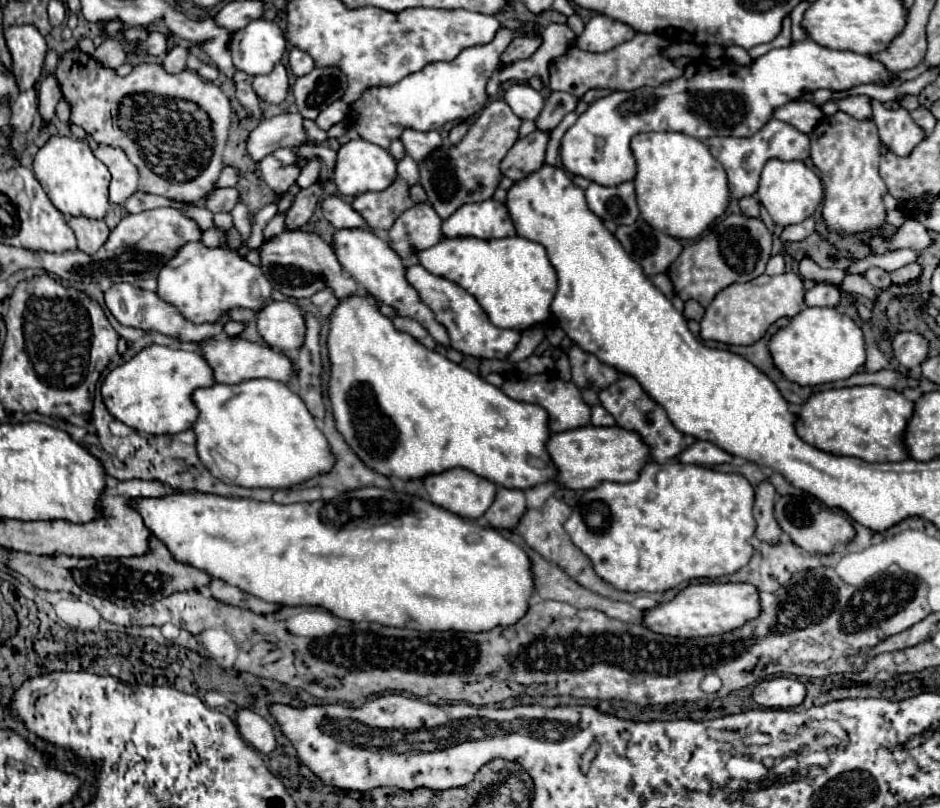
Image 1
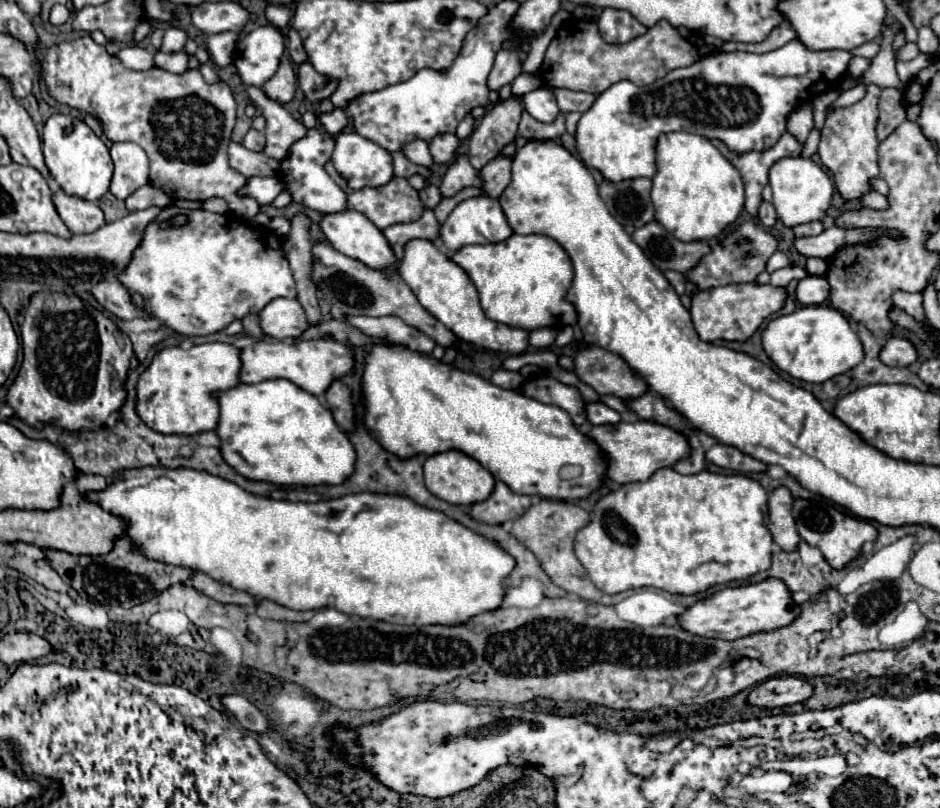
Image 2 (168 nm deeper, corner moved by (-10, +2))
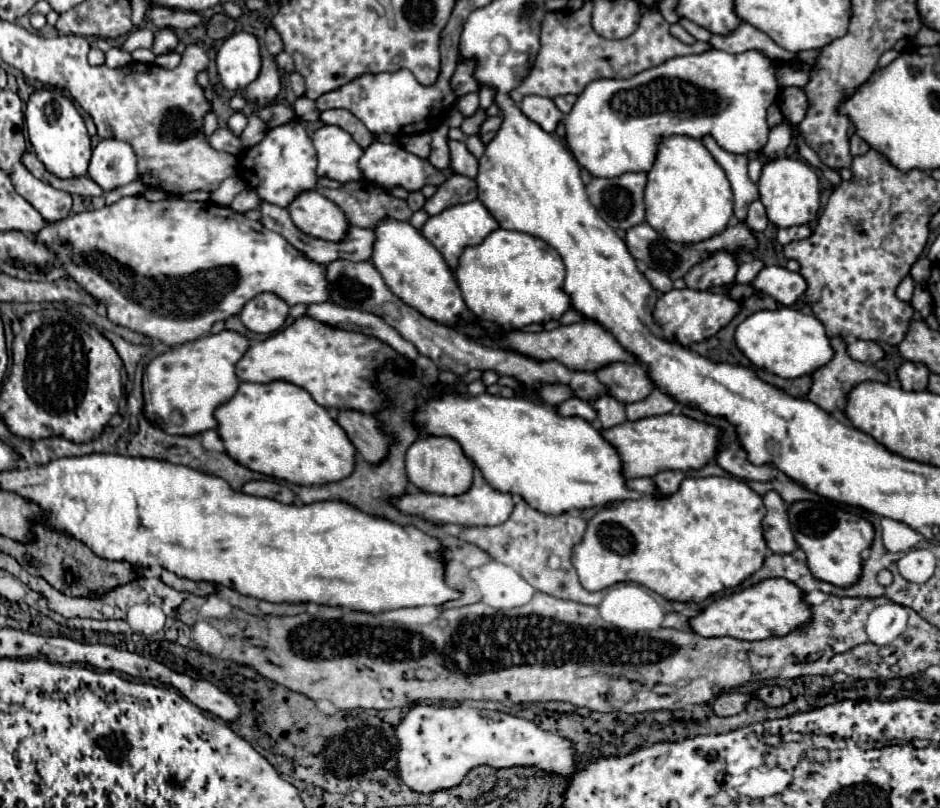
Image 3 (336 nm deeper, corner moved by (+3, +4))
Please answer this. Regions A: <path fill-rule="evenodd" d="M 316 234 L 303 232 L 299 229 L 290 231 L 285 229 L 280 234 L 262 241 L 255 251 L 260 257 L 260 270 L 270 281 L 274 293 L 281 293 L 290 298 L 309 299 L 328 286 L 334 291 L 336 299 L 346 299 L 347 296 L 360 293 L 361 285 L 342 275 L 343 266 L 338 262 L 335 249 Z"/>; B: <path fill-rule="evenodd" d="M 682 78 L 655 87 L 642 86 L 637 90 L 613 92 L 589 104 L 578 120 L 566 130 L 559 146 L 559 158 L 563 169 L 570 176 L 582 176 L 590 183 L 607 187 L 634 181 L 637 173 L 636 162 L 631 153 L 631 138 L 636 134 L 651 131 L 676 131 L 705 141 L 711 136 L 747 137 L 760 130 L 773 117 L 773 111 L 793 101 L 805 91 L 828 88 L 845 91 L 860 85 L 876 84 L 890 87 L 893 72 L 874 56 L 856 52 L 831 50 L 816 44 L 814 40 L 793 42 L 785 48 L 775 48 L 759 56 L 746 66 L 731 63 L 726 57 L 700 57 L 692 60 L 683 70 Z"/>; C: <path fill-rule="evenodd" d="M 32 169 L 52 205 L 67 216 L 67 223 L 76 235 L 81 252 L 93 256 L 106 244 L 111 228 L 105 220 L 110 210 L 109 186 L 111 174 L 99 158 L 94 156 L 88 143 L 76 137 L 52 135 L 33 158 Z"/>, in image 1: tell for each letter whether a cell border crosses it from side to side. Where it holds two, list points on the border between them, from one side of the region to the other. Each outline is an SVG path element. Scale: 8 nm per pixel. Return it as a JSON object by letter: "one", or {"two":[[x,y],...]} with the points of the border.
{"A":"one","B":"one","C":{"two":[[67,217],[84,216],[102,220]]}}

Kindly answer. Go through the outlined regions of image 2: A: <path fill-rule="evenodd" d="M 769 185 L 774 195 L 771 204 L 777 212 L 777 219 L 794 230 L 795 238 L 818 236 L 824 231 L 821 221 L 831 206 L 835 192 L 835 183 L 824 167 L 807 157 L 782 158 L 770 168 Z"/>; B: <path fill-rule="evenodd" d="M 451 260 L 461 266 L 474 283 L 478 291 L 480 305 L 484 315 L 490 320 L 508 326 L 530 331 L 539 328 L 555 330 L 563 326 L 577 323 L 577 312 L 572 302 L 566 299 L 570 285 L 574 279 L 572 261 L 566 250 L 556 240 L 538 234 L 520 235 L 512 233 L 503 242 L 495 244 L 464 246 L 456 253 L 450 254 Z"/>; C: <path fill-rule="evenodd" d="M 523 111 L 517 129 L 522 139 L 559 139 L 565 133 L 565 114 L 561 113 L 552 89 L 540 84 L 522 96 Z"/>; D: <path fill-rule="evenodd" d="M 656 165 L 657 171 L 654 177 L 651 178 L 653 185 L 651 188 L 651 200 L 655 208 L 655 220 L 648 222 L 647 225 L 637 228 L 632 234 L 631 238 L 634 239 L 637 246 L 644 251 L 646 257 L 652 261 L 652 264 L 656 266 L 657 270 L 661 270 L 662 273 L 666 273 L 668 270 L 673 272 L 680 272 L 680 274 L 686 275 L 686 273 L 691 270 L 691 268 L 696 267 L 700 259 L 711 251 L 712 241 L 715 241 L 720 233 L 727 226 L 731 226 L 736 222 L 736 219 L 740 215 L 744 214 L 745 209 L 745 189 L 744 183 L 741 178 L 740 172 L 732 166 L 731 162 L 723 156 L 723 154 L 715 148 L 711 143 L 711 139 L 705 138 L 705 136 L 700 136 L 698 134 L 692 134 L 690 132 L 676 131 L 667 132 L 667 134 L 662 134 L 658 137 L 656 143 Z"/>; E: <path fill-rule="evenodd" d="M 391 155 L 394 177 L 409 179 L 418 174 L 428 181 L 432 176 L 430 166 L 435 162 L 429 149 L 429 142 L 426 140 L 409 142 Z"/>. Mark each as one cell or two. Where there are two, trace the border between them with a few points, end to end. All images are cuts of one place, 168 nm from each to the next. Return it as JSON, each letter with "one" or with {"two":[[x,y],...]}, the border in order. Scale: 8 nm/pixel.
{"A":{"two":[[820,221],[809,221],[795,225],[792,228]]},"B":"one","C":{"two":[[523,109],[538,122],[544,123],[551,122],[561,113]]},"D":{"two":[[654,220],[657,220],[682,241],[708,240],[710,242]]},"E":{"two":[[400,151],[415,163],[429,167]]}}

